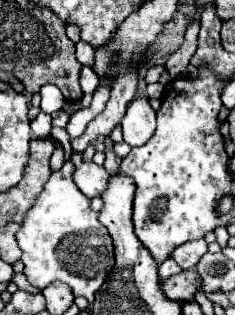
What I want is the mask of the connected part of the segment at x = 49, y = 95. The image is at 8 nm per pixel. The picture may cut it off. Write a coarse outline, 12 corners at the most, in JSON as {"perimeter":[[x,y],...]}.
{"perimeter":[[45,84],[41,94],[41,110],[47,114],[61,110],[65,104],[61,90]]}

